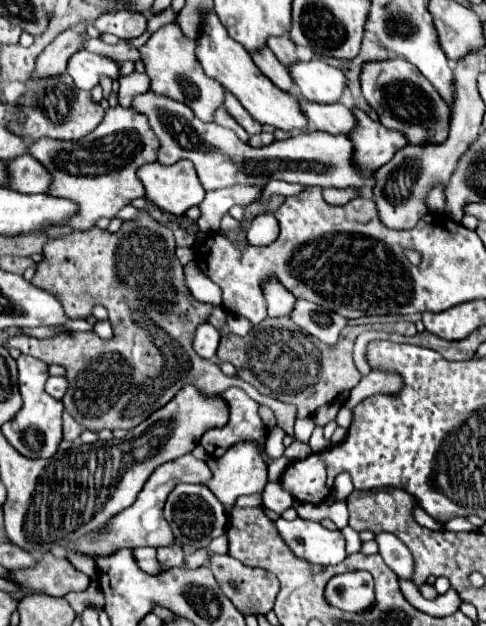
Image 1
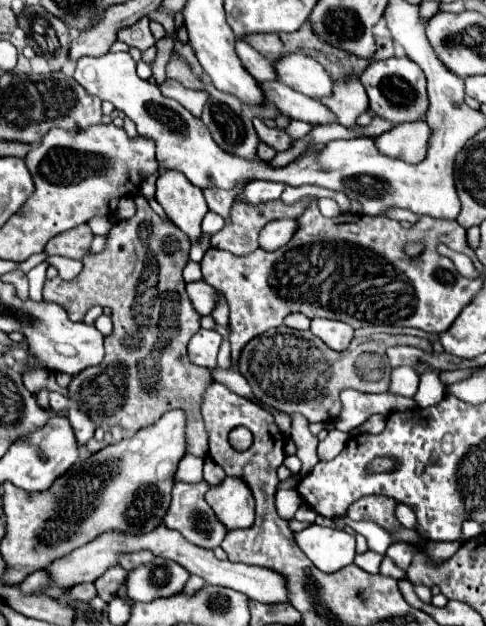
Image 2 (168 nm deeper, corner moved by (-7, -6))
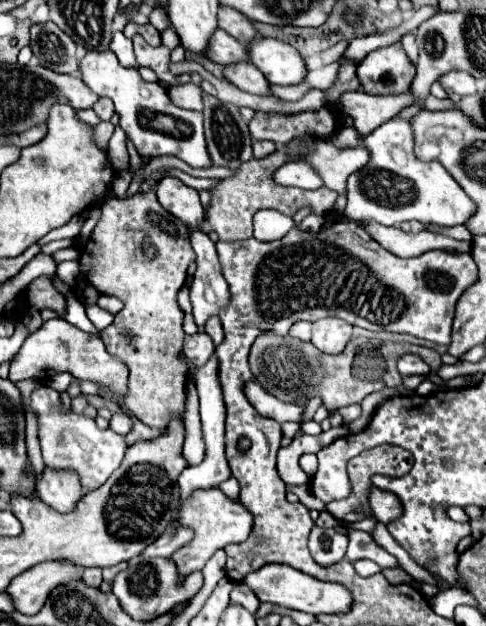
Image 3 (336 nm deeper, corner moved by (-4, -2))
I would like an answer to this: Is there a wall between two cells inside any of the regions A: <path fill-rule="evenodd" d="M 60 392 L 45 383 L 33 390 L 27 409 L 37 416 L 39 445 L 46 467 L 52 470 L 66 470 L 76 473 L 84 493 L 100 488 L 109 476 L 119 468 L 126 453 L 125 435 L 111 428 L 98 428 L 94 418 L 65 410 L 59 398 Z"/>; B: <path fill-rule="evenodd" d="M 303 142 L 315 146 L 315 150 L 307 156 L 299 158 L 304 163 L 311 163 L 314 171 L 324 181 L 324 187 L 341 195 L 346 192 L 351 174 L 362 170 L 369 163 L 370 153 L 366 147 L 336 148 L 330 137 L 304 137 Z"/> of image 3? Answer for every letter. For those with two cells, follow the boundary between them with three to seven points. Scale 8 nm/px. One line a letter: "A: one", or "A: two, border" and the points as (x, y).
A: one
B: one

